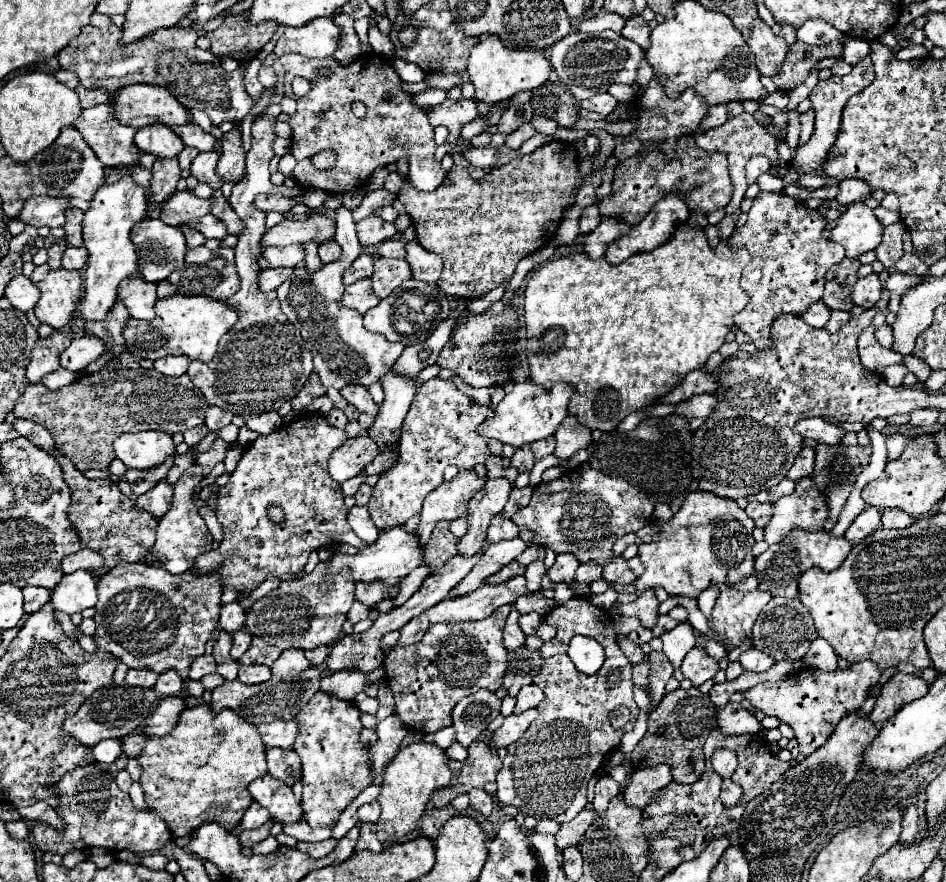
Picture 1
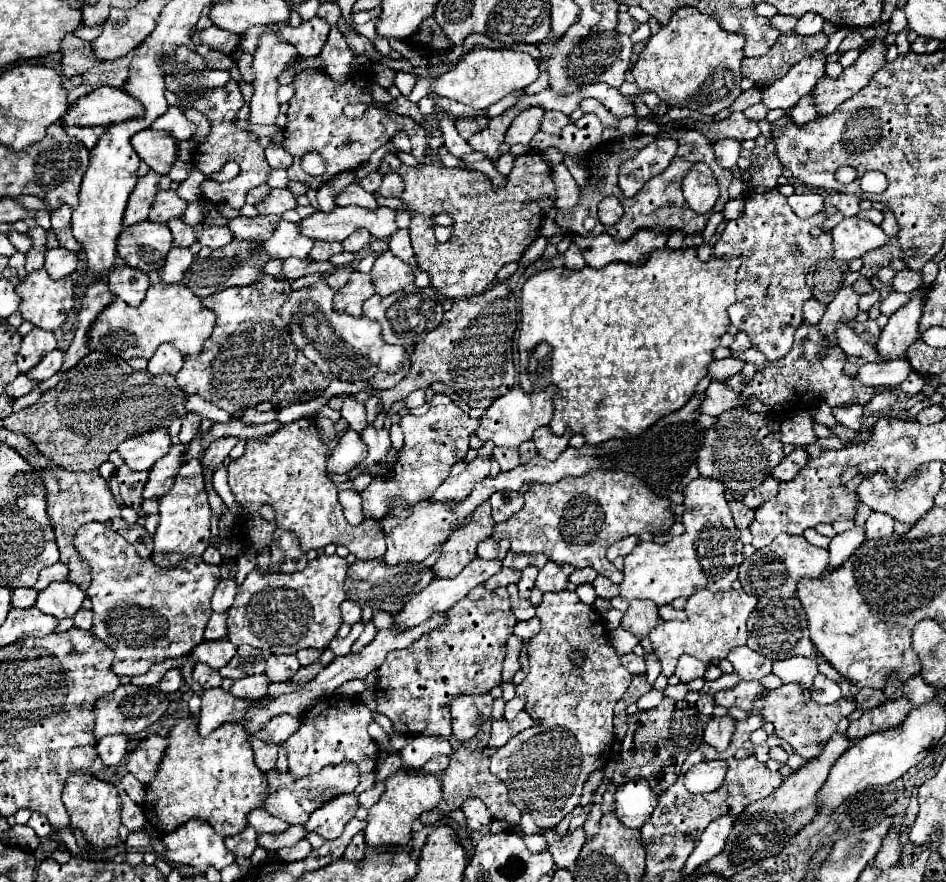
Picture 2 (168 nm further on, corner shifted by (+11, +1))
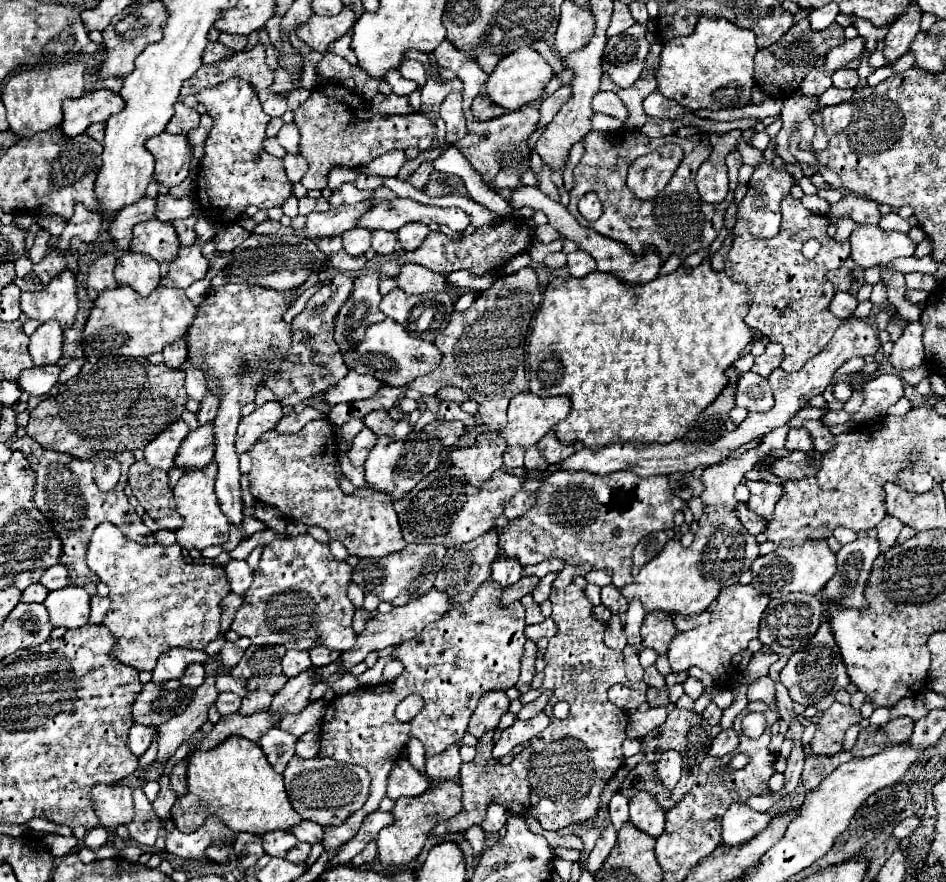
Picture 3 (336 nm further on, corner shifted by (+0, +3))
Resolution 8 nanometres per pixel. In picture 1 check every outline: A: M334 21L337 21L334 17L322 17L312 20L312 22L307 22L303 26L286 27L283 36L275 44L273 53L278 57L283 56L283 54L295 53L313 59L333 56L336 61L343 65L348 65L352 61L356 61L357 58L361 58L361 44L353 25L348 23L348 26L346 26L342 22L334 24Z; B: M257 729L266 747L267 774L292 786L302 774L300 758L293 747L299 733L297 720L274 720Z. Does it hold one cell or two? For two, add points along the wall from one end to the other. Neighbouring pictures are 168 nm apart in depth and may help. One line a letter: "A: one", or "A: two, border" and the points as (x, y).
A: two, border (340, 24), (340, 34), (332, 55)
B: two, border (266, 747), (280, 747), (293, 748)

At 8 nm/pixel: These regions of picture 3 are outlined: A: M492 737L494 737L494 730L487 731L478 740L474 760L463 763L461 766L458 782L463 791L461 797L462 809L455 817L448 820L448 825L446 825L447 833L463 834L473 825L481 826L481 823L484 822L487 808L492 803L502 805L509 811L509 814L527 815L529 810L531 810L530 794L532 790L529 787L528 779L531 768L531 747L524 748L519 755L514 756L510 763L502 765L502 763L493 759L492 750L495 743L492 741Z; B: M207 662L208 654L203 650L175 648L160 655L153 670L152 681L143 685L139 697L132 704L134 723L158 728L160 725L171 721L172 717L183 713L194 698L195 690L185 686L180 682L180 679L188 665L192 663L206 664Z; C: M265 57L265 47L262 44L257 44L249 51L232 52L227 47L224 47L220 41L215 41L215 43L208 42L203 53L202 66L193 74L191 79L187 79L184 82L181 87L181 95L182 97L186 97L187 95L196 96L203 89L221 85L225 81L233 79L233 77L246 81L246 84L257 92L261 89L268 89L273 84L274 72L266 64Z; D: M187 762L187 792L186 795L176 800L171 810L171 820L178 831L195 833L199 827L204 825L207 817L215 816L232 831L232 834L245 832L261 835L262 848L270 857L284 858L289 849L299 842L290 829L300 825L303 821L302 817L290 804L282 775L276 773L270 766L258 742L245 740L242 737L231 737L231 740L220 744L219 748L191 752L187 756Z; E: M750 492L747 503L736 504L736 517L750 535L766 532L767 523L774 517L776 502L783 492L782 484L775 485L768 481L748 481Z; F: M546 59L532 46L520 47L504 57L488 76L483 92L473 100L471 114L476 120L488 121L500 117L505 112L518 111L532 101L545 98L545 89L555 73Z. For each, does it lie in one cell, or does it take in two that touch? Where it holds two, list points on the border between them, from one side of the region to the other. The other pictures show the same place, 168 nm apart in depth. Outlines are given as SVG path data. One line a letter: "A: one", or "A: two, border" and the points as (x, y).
A: one
B: two, border (179, 680), (165, 681), (152, 681)
C: two, border (233, 53), (224, 58), (203, 64)
D: two, border (289, 832), (275, 829), (268, 830), (261, 835)
E: two, border (744, 504), (755, 513), (766, 523)
F: two, border (483, 91), (494, 101), (505, 111)

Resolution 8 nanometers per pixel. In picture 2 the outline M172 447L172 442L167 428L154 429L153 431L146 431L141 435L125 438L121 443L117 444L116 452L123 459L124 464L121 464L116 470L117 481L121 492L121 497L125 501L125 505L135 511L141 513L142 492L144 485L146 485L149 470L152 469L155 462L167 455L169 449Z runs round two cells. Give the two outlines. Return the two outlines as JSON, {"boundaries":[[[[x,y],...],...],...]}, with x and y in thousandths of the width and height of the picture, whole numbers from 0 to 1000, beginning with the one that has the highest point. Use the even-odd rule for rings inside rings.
{"boundaries":[[[[170,485],[132,497],[124,503],[123,512],[133,529],[147,535],[160,533],[164,524],[174,518],[181,507],[182,501],[177,485]]],[[[128,526],[123,533],[127,561],[130,568],[132,568],[132,573],[149,582],[149,573],[152,568],[150,566],[150,558],[156,543],[158,533],[144,535],[131,526]]]]}

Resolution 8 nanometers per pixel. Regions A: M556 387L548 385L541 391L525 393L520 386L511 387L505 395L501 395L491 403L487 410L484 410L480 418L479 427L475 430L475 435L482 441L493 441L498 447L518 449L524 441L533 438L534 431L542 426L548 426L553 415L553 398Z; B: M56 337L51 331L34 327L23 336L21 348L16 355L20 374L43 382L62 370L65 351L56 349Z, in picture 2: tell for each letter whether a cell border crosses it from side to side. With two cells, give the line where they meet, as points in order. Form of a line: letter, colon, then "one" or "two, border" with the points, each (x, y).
A: one
B: two, border (55, 349), (51, 350), (28, 374)

